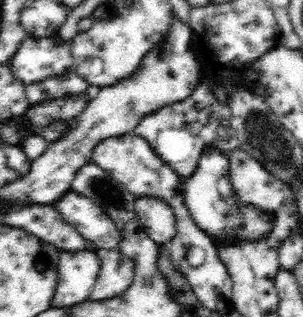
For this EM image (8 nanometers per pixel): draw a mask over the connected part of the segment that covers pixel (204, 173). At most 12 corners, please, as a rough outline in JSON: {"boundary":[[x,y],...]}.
{"boundary":[[207,146],[181,192],[214,240],[268,235],[272,218],[240,206],[229,160]]}

